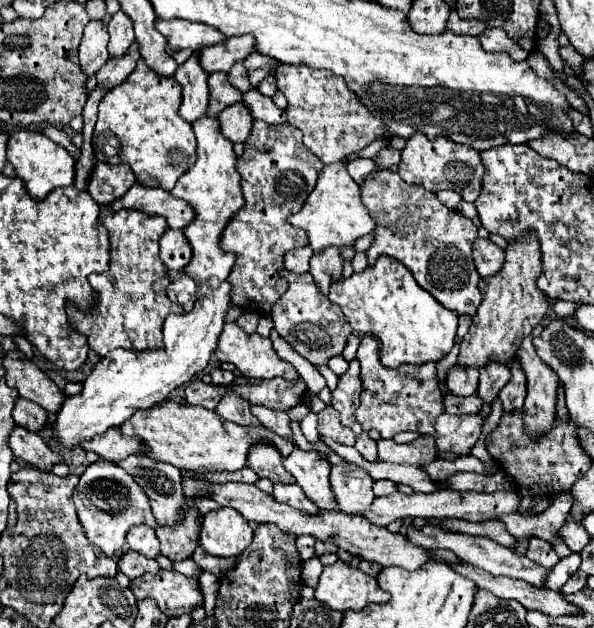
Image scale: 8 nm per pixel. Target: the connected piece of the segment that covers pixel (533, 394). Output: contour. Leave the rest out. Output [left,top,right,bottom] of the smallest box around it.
[515,337,559,433]

